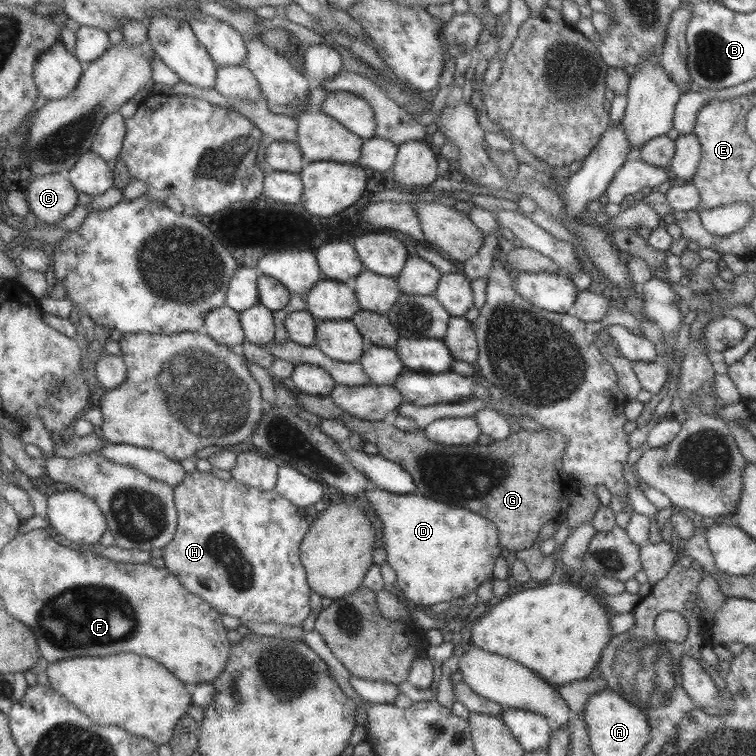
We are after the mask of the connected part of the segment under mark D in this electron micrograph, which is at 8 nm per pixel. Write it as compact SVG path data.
M370 487L363 496L376 512L381 521L382 547L386 552L386 563L395 571L396 585L401 589L407 599L409 607L426 609L429 605L439 602L451 601L459 597L467 597L476 591L479 585L487 581L493 581L493 562L501 546L498 541L498 532L490 520L483 516L477 516L475 512L469 512L463 508L449 506L436 500L427 498L420 491L409 494L393 494Z

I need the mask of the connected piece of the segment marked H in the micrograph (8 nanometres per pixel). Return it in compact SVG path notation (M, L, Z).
M193 471L186 473L183 480L174 486L174 507L177 515L176 529L171 540L162 548L162 559L164 568L177 578L177 581L189 593L199 596L204 602L210 605L219 615L227 615L239 620L241 625L245 623L273 623L301 628L301 623L309 614L309 586L307 585L305 570L299 560L299 543L307 534L310 523L297 513L297 507L291 504L286 498L279 496L274 490L262 491L249 488L236 480L222 480L210 472Z

